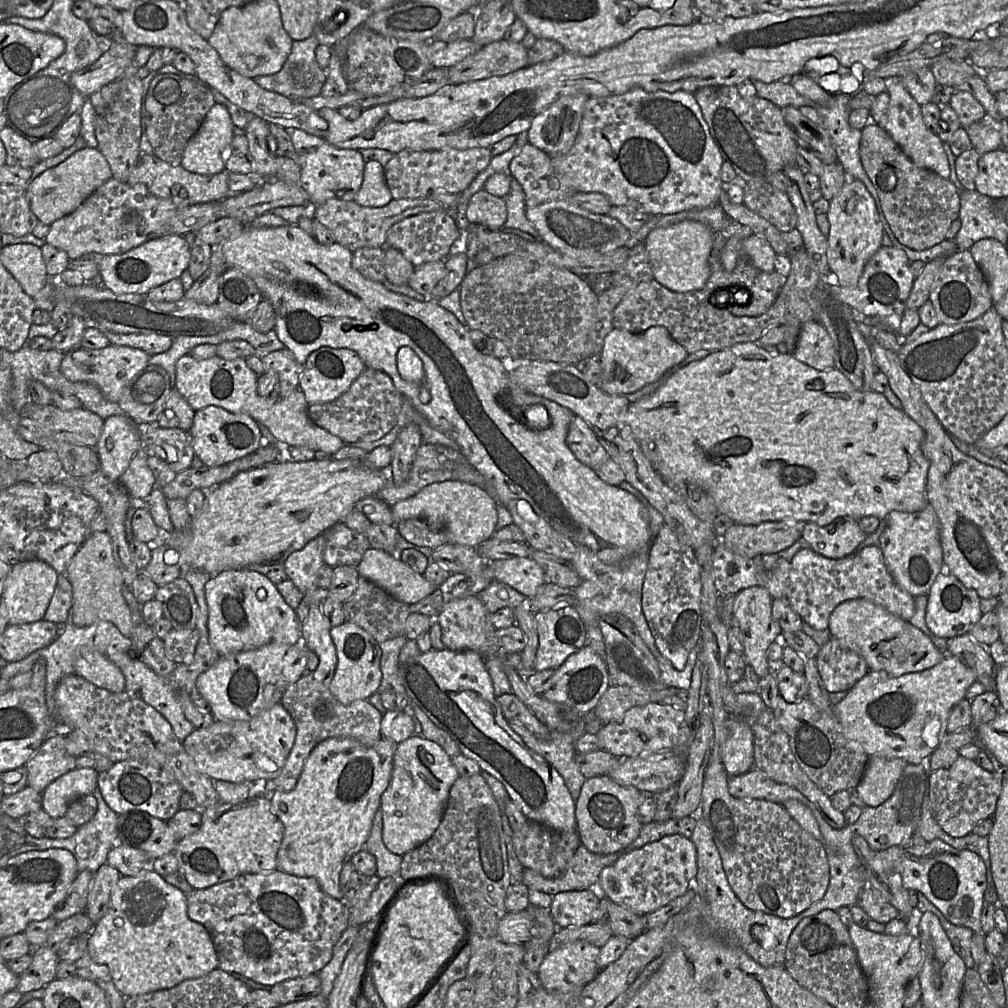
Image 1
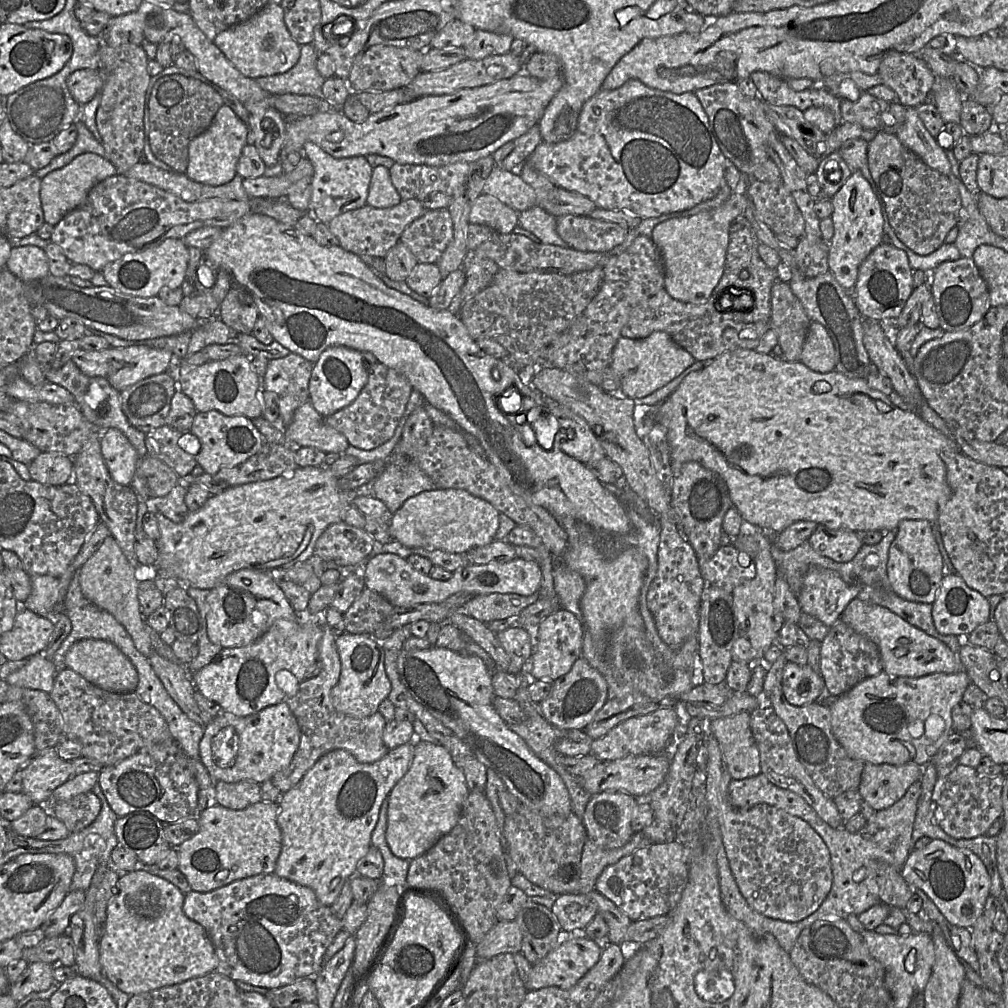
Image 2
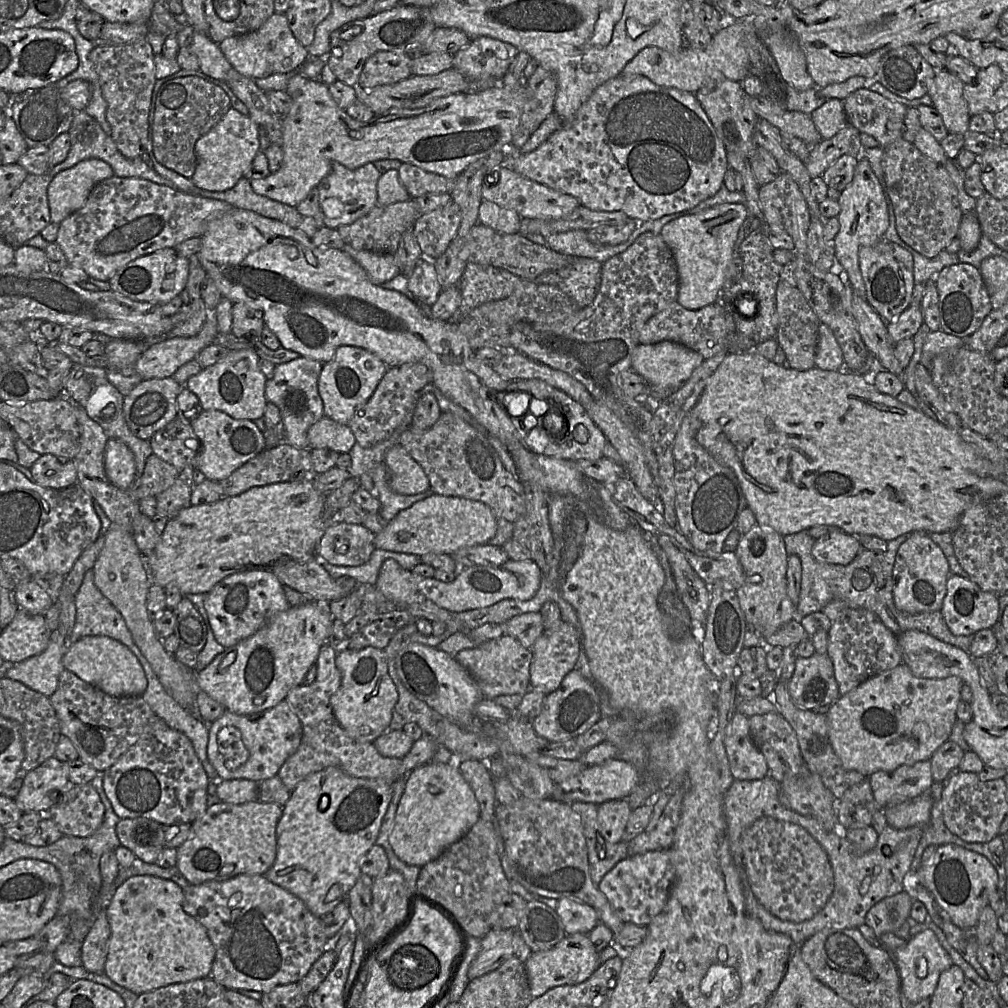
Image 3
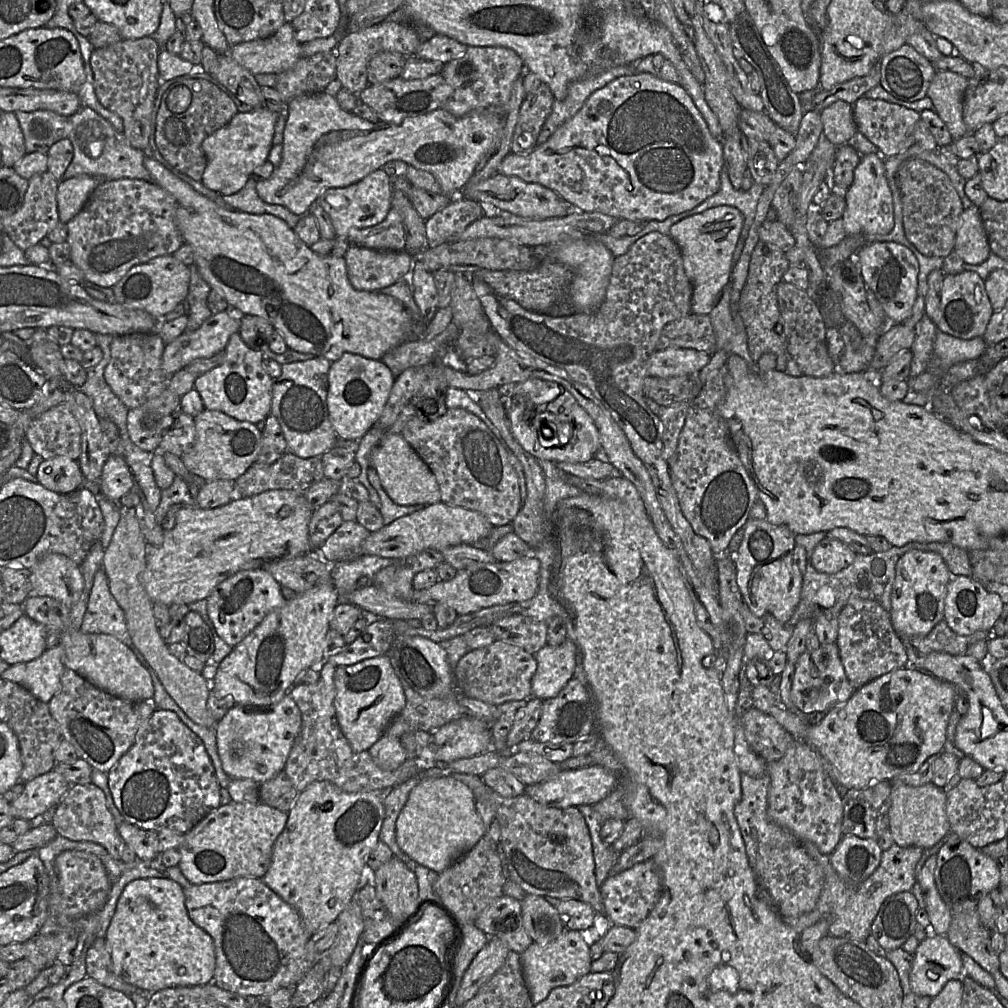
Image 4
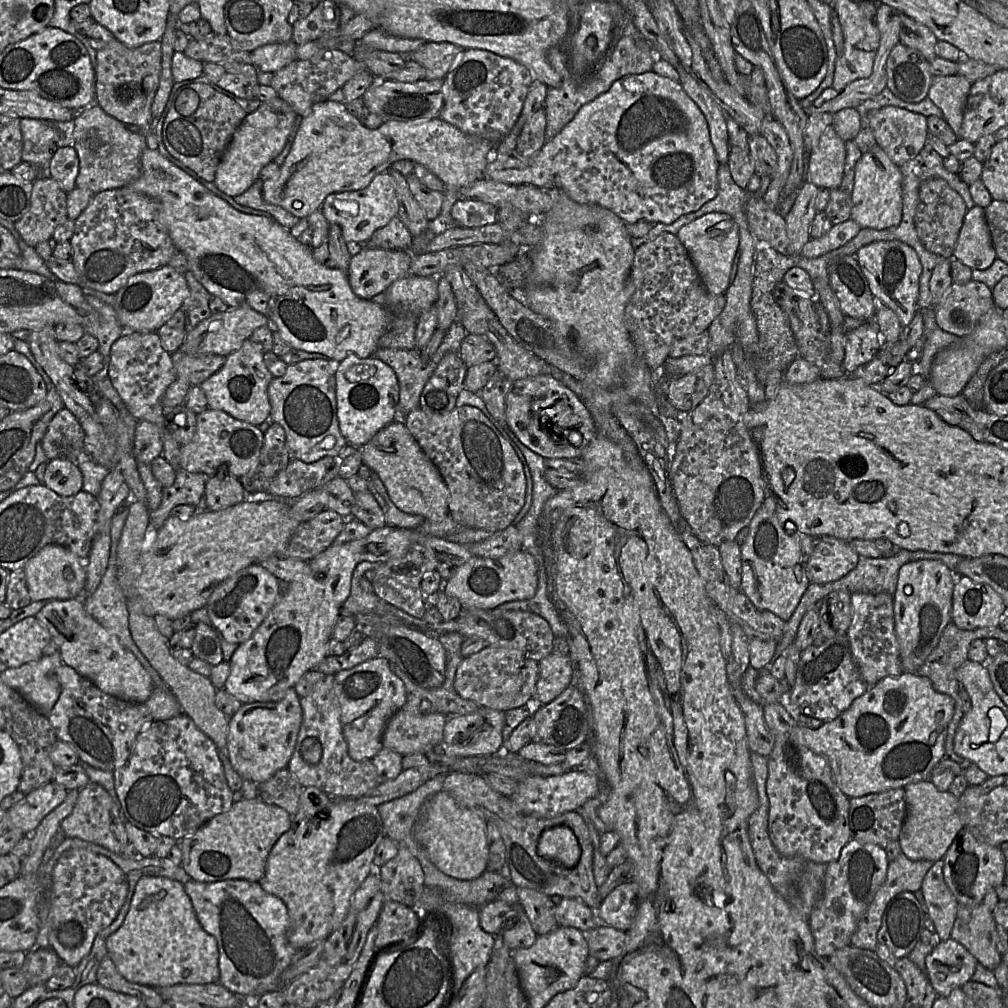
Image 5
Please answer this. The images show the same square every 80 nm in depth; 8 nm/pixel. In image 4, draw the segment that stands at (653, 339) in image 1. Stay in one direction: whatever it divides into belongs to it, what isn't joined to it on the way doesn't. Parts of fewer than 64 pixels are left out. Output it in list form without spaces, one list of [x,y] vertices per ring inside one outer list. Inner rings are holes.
[[[668,347],[651,354],[646,362],[647,375],[670,378],[698,374],[707,365],[710,354],[695,349]]]

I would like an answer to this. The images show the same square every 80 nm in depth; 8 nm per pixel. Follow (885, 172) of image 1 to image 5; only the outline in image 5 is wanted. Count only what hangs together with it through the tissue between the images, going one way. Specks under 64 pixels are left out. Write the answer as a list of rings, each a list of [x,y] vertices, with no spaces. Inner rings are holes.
[[[930,177],[922,181],[914,223],[924,247],[944,258],[952,257],[966,212],[964,200],[946,180],[940,177]]]

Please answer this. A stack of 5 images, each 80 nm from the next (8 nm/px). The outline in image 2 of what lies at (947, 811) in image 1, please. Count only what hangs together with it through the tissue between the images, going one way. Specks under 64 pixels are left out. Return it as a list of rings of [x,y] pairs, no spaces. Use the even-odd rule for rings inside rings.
[[[958,764],[948,775],[939,777],[933,791],[937,819],[943,831],[955,839],[985,836],[994,821],[1002,816],[1002,790],[1005,776],[986,776],[976,768]]]

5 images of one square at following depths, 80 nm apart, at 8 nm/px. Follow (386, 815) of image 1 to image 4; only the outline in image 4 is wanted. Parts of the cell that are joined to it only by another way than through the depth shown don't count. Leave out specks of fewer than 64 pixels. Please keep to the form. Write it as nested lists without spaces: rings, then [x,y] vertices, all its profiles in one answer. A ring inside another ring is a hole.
[[[452,775],[421,779],[411,790],[396,821],[396,841],[400,849],[437,873],[472,849],[484,834],[473,793]]]

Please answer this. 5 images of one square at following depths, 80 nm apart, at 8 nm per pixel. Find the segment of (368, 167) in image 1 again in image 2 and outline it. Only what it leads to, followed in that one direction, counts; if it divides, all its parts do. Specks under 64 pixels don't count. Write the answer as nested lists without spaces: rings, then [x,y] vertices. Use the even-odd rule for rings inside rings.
[[[384,166],[374,167],[366,204],[375,208],[388,208],[401,201],[402,198],[391,181],[389,169]]]

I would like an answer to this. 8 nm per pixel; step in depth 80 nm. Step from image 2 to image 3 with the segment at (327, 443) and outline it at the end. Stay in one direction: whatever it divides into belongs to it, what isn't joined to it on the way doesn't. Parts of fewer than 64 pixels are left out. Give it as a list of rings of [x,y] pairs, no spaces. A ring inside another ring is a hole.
[[[326,416],[314,423],[307,433],[311,448],[327,448],[339,453],[349,453],[356,439],[347,425]]]

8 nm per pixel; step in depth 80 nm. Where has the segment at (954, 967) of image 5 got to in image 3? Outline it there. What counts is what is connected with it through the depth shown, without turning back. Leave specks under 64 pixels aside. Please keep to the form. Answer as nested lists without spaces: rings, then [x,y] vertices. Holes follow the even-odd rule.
[[[926,929],[910,938],[904,946],[893,951],[891,956],[899,973],[901,994],[912,1003],[918,1003],[926,998],[930,999],[936,989],[940,974],[954,964],[951,956],[941,946],[931,929]]]

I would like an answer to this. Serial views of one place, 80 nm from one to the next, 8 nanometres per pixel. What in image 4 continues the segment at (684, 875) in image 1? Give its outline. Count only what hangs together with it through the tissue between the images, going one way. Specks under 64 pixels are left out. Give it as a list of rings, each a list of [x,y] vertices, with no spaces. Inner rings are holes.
[[[652,859],[639,862],[631,868],[610,875],[600,886],[604,915],[610,925],[636,929],[655,906],[661,892],[661,877]]]

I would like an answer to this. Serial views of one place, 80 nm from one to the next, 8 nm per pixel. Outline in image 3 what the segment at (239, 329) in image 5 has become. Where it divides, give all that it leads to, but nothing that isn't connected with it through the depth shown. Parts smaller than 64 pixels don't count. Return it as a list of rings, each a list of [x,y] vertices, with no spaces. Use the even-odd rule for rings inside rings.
[[[208,311],[208,317],[197,335],[174,337],[152,344],[139,357],[135,369],[142,380],[172,377],[181,366],[196,359],[204,348],[214,344],[218,334],[214,311]]]

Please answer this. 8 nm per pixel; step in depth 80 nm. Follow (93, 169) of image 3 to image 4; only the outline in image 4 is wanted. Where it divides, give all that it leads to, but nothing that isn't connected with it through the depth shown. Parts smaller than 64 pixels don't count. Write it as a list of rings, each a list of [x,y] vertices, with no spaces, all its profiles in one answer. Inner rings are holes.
[[[81,174],[76,177],[62,179],[57,190],[59,220],[67,223],[75,217],[89,200],[95,189],[104,180]]]

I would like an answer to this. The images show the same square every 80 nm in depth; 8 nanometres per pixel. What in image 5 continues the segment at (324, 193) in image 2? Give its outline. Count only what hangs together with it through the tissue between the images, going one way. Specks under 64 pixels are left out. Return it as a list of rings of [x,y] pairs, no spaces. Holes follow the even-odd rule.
[[[386,171],[376,175],[364,189],[329,194],[321,211],[329,224],[336,224],[341,228],[342,237],[349,246],[349,243],[368,245],[373,233],[397,216],[398,207],[394,179]]]

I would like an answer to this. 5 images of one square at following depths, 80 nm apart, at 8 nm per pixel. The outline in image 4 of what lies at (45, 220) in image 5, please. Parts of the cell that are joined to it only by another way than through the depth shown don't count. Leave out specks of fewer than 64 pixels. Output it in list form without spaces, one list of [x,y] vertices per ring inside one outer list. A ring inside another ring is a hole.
[[[48,171],[32,176],[28,180],[28,189],[21,207],[15,213],[1,219],[4,231],[21,250],[25,251],[39,244],[41,239],[47,237],[58,223],[60,223],[57,204],[59,182]]]

